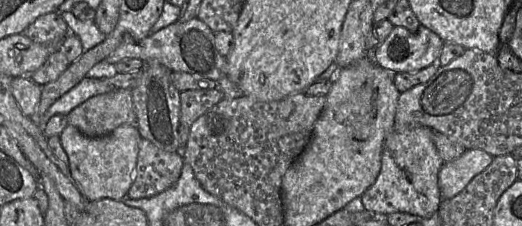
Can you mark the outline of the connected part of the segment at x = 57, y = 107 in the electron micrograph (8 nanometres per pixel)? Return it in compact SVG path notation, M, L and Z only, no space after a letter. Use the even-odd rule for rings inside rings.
M85 77L67 93L58 98L49 107L43 117L43 126L54 115L68 115L75 107L79 106L93 96L114 90L113 86L107 85L101 79Z

